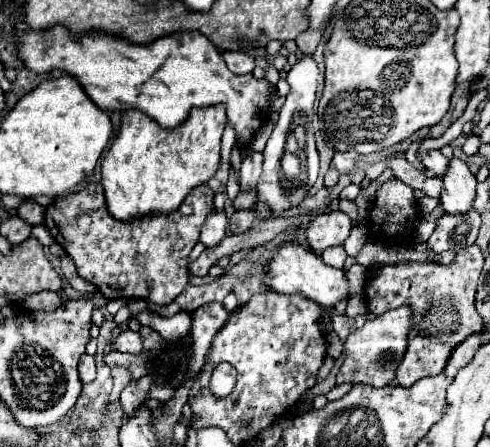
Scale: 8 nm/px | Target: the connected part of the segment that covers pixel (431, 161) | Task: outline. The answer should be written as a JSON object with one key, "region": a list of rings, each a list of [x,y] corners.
{"region":[[[429,151],[429,153],[425,153],[425,155],[421,157],[421,163],[423,163],[427,169],[435,171],[435,175],[439,177],[439,175],[445,173],[445,167],[447,167],[449,159],[443,157],[439,151]]]}

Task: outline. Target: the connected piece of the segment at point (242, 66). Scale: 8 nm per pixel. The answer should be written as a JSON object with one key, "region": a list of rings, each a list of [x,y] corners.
{"region":[[[225,51],[223,53],[225,63],[229,67],[229,71],[237,73],[237,75],[245,75],[245,73],[253,73],[255,69],[255,61],[251,55],[243,55],[243,53],[233,53],[233,51]]]}

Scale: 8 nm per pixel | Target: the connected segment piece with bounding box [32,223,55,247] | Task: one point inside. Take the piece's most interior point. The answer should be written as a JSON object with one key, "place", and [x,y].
{"place":[40,232]}

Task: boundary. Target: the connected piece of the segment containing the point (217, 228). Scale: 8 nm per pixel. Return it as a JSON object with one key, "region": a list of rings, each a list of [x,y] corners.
{"region":[[[213,209],[201,229],[201,243],[205,247],[215,247],[223,237],[225,237],[225,229],[227,229],[227,217],[225,211],[217,211]]]}

